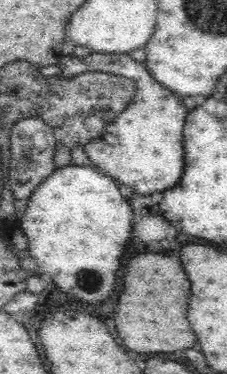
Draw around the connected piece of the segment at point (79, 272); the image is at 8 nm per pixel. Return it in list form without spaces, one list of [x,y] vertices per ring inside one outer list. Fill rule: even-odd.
[[[73,163],[57,167],[45,181],[31,193],[27,208],[20,219],[20,227],[28,239],[28,250],[37,269],[52,281],[63,293],[89,303],[99,305],[107,301],[117,283],[117,271],[121,269],[121,257],[131,239],[133,209],[119,193],[117,183],[103,175],[95,167],[78,166]]]

